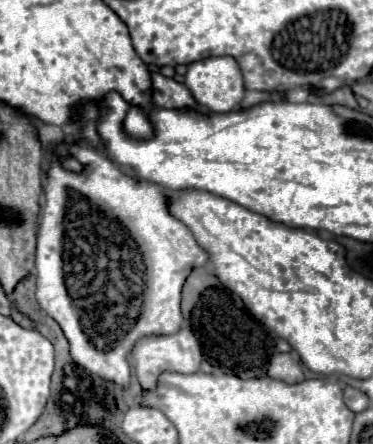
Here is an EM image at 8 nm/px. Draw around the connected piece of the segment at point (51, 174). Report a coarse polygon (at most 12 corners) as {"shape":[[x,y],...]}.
{"shape":[[71,146],[45,170],[37,300],[127,390],[207,254],[167,192]]}

